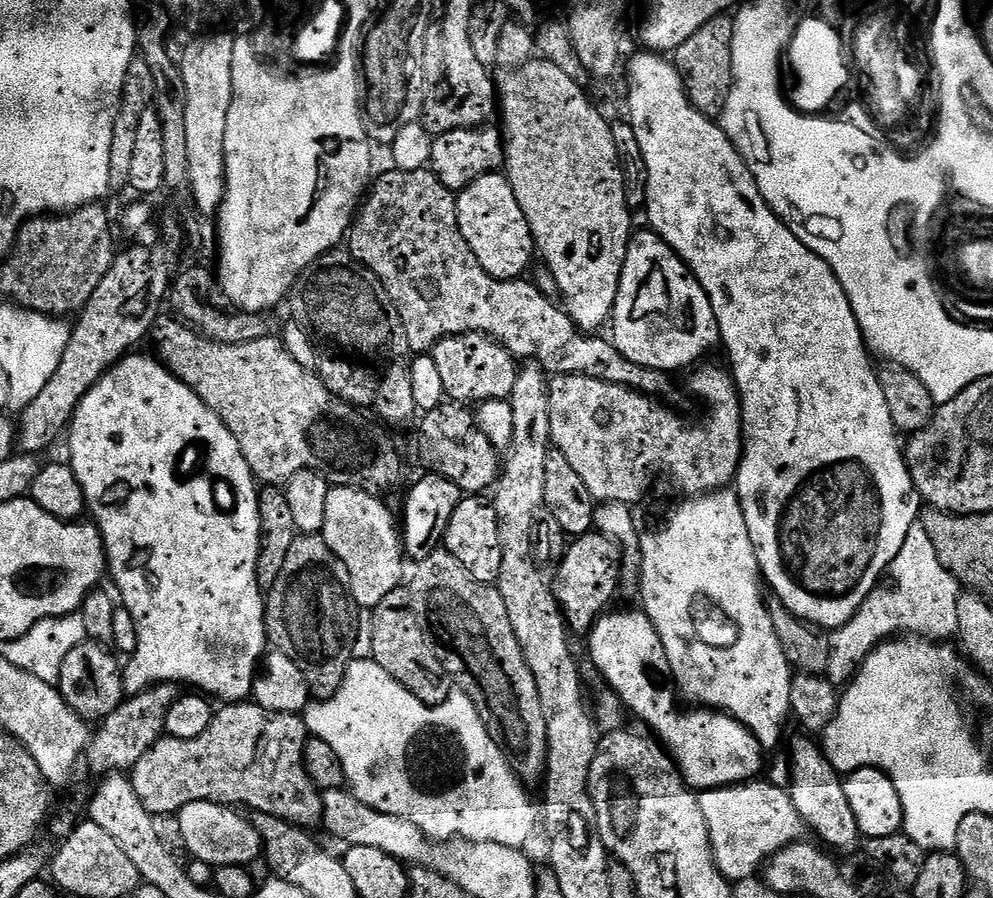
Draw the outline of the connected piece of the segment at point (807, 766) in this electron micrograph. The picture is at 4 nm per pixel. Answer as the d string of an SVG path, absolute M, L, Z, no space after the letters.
M807 735L796 736L792 740L792 760L790 759L790 795L794 802L794 810L804 820L805 829L809 833L813 832L817 841L825 845L833 844L840 852L860 852L862 848L862 837L858 818L854 818L854 810L850 810L850 802L846 802L846 790L841 773L834 770L834 766L826 758L823 747L816 744Z

